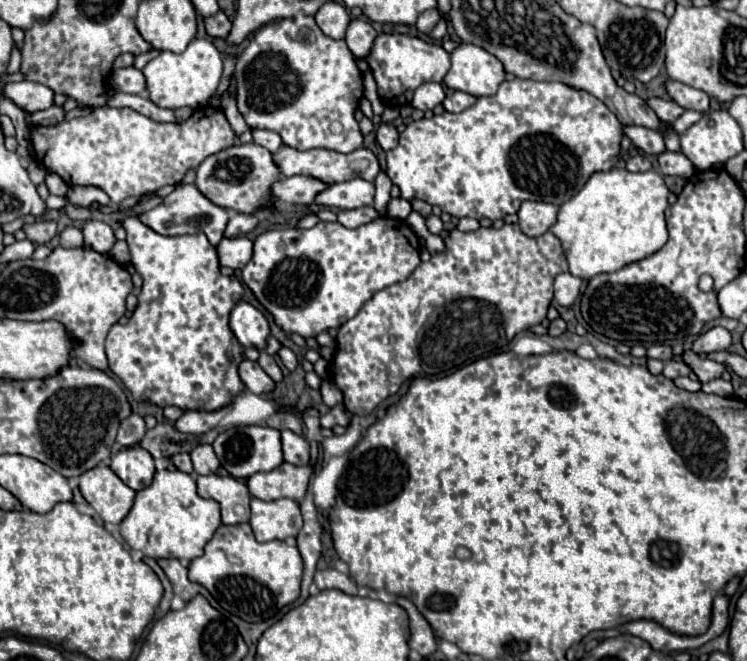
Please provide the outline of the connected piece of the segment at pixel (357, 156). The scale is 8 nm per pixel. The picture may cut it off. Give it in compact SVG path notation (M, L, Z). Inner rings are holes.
M284 146L278 152L274 152L272 158L274 158L274 164L278 166L282 176L310 176L310 178L316 178L316 180L320 180L324 184L346 182L346 180L352 180L356 176L364 178L368 182L374 182L374 178L380 172L378 158L374 156L372 150L368 150L364 146L356 148L354 152L348 152L348 154L342 154L342 152L336 152L336 150L324 150L324 148L314 148L314 150L300 152L296 148Z

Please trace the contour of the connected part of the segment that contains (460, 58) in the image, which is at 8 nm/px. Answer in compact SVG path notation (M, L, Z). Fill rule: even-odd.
M460 44L452 52L452 66L444 76L444 84L450 90L460 90L480 96L492 96L504 80L502 62L490 52L474 44Z

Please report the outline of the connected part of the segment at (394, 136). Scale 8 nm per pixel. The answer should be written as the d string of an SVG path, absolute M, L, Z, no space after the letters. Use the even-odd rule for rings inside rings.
M380 124L376 130L376 140L384 150L392 150L398 144L398 130L392 124Z

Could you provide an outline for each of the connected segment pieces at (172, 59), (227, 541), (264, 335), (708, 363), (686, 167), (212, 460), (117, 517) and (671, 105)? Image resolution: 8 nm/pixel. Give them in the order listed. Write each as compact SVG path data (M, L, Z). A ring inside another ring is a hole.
M192 40L182 54L160 52L144 66L150 100L162 108L202 108L216 92L222 78L222 56L210 40Z
M222 524L206 544L204 556L190 562L188 578L202 584L230 614L240 616L246 622L262 622L276 616L300 596L302 568L304 562L296 546L282 540L260 544L252 534L250 524Z
M244 300L240 304L236 304L236 308L230 314L230 328L244 348L266 350L270 326L268 326L266 316L252 304L248 304Z
M686 350L686 352L682 354L682 358L684 358L684 362L696 372L696 376L698 376L700 382L712 382L712 380L720 378L722 372L726 370L724 364L714 362L714 360L708 360L708 358L700 358L700 356L694 354L692 350Z
M664 150L662 154L658 154L658 164L660 164L660 172L666 176L690 178L694 174L694 164L682 152Z
M196 446L192 450L192 462L194 462L194 470L196 474L216 474L220 470L220 460L214 452L212 446Z
M102 464L80 476L80 492L106 524L120 524L130 512L136 496L132 488Z
M650 98L648 100L648 106L656 112L656 116L660 118L660 120L664 120L664 122L674 122L682 112L684 112L684 108L682 106L678 106L676 102L672 102L672 100L662 100L662 98Z

